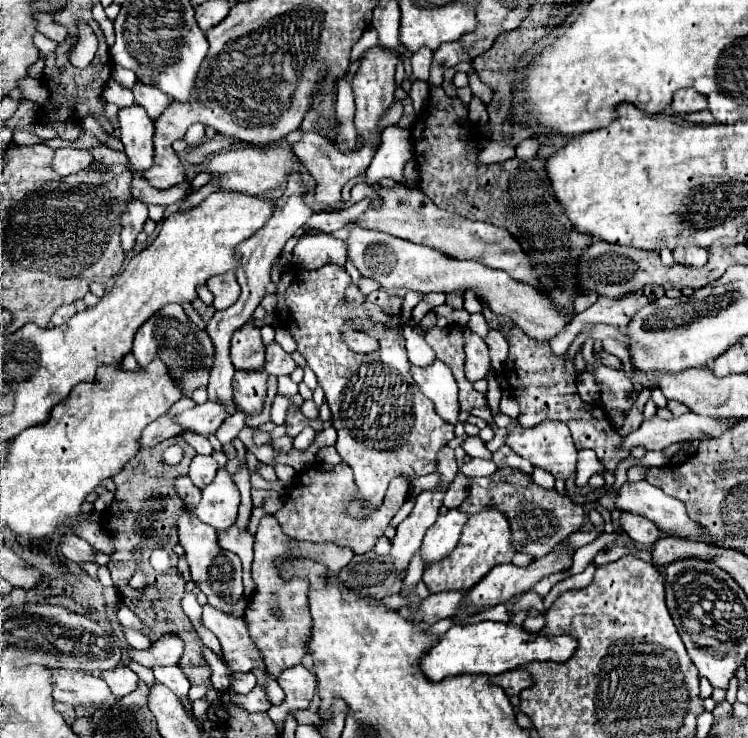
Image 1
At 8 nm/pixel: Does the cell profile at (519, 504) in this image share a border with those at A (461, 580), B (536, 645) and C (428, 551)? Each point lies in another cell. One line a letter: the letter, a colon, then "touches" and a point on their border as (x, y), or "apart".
A: touches (504, 518)
B: apart
C: touches (462, 511)

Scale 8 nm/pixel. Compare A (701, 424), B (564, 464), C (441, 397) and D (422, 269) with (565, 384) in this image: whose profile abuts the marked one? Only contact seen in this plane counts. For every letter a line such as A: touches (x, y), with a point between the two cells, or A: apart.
A: touches (620, 447)
B: touches (554, 420)
C: apart
D: touches (514, 322)

